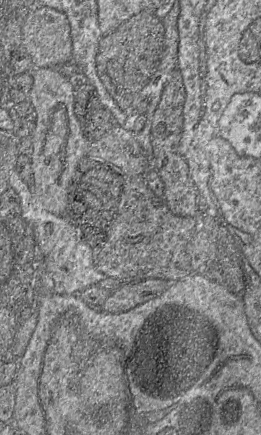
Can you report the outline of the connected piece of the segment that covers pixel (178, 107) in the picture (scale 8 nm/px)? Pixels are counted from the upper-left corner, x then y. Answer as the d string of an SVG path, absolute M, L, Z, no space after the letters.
M178 69L173 72L164 87L161 99L154 113L151 127L151 142L153 147L151 168L157 171L164 184L164 199L171 212L182 217L199 217L198 191L190 180L188 163L180 154L185 98L185 87L182 75Z

